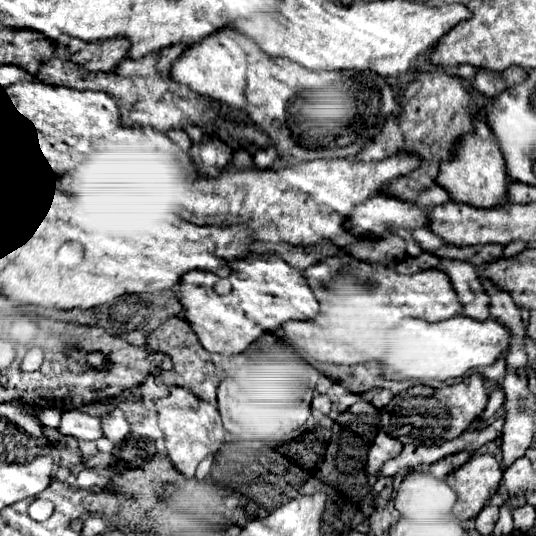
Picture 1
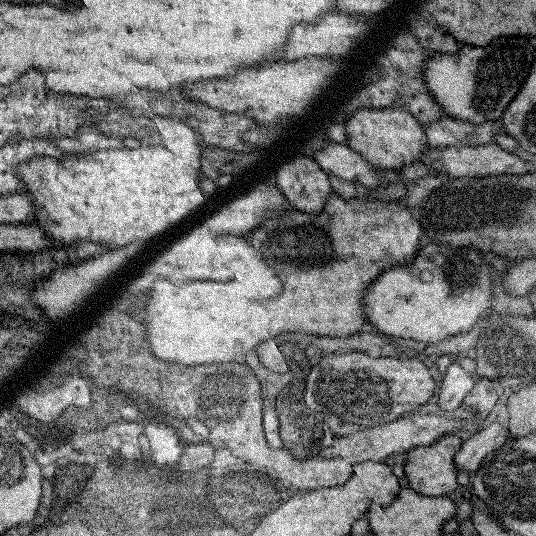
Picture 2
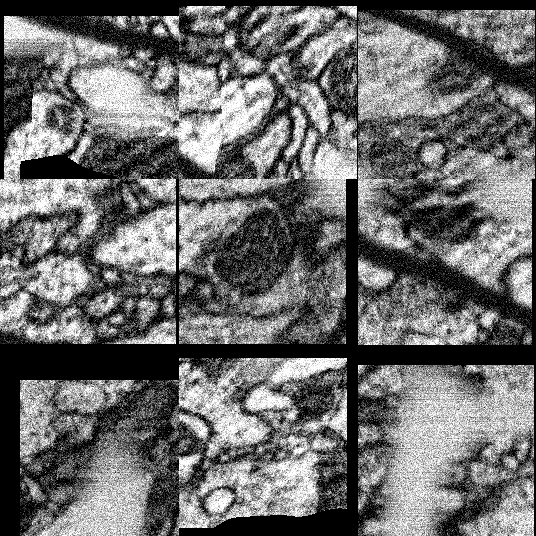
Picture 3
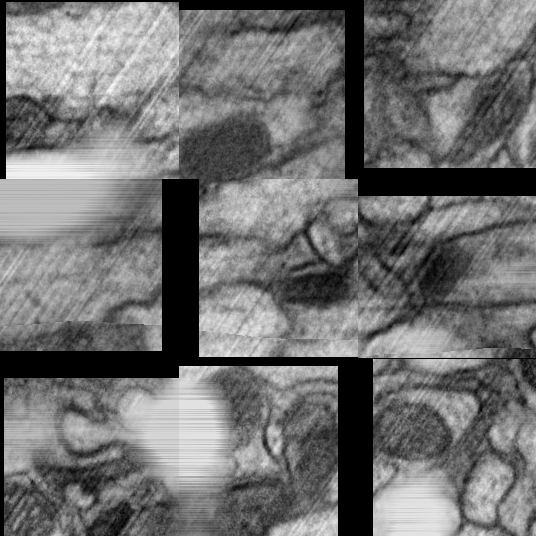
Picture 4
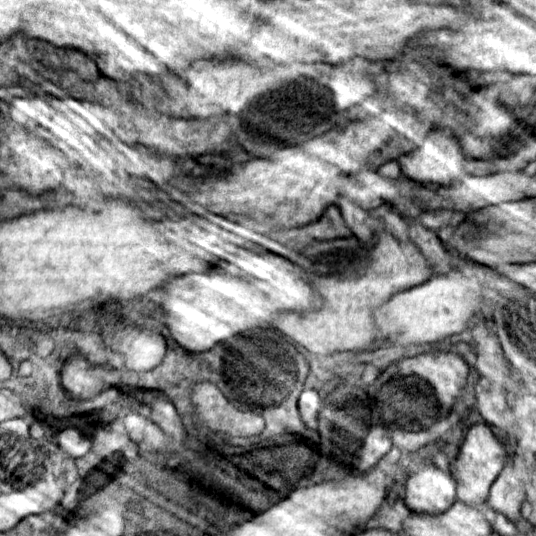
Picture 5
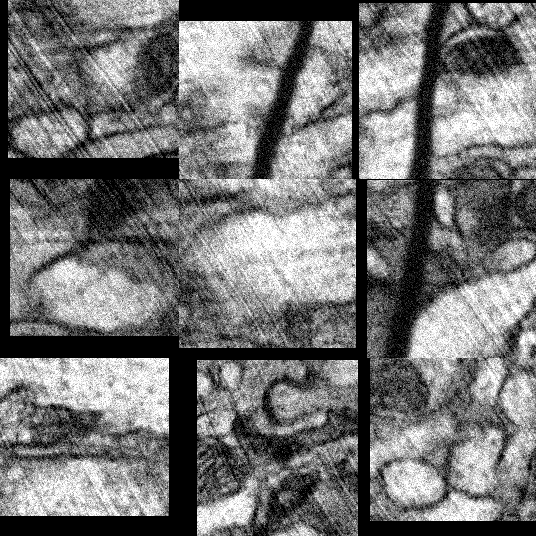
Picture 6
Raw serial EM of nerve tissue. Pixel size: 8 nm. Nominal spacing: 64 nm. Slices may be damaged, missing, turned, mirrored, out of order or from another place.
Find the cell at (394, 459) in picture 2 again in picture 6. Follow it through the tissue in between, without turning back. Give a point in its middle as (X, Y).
(438, 458)

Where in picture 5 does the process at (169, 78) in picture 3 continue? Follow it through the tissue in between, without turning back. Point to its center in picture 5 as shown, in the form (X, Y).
(507, 499)

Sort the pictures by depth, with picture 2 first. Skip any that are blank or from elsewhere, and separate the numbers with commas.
2, 6, 4, 5, 1, 3

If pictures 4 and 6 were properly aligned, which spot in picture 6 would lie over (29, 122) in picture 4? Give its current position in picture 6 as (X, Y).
(61, 430)

